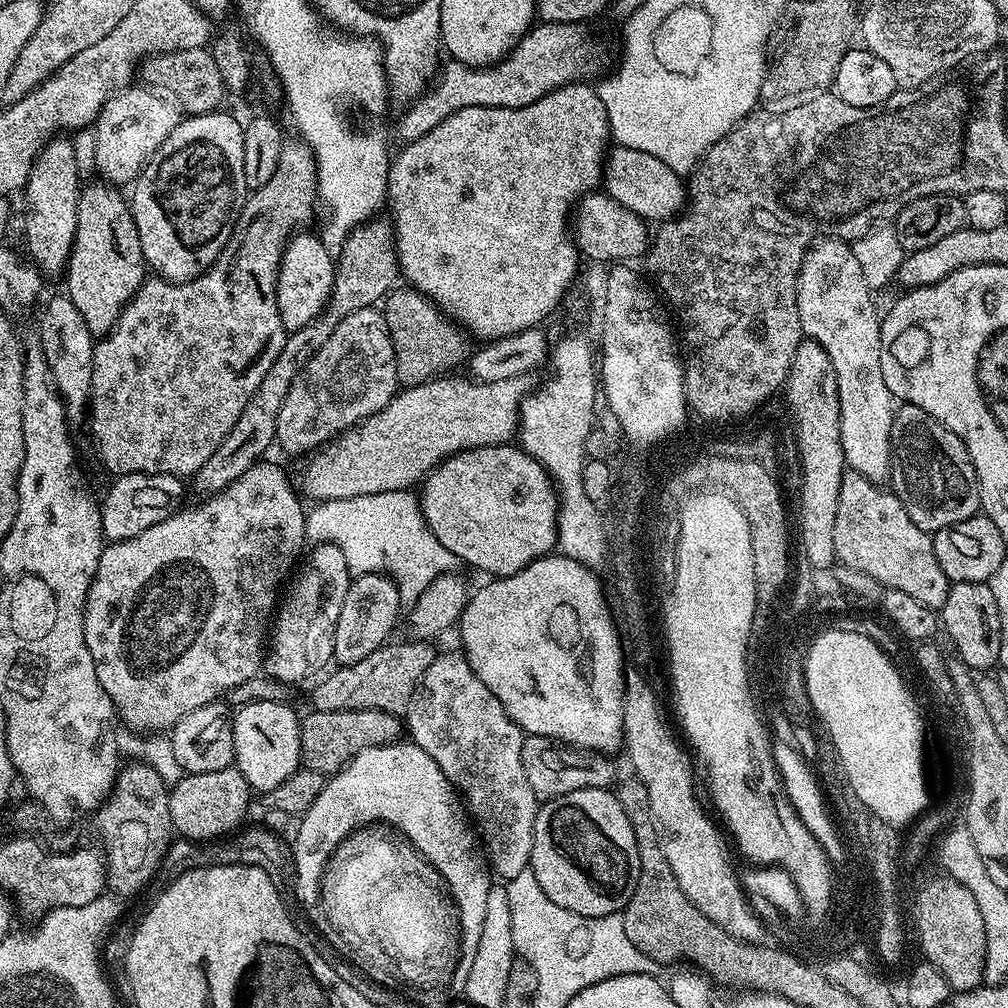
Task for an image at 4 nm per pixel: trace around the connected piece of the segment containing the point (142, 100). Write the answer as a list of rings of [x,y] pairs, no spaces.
[[[129,86],[112,96],[95,122],[98,130],[95,171],[113,186],[131,185],[182,119],[181,109],[167,95],[148,86],[136,87]]]

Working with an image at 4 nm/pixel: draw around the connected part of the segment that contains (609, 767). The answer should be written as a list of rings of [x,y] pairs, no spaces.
[[[525,735],[522,746],[522,770],[526,770],[526,778],[530,782],[530,790],[534,790],[537,801],[553,800],[562,794],[570,794],[574,790],[587,788],[611,789],[616,780],[616,764],[611,755],[591,750],[573,750],[558,740],[545,736]]]

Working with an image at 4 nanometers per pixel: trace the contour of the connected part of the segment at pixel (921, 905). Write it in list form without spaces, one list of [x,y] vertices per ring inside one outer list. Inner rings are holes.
[[[939,874],[924,880],[916,892],[916,905],[912,916],[916,919],[916,936],[920,939],[920,952],[927,963],[942,970],[942,978],[952,987],[953,993],[973,992],[984,984],[984,963],[986,962],[986,925],[982,923],[982,910],[974,902],[974,894],[962,886],[953,876]]]

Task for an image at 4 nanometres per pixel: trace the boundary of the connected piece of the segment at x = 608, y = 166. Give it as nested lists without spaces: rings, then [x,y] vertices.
[[[613,147],[607,153],[604,162],[604,179],[602,181],[603,191],[608,193],[614,202],[622,202],[626,210],[634,210],[645,222],[663,222],[672,219],[673,216],[685,211],[688,199],[686,180],[681,173],[670,170],[662,158],[654,158],[654,154],[642,154],[642,150],[630,150],[629,148]]]

